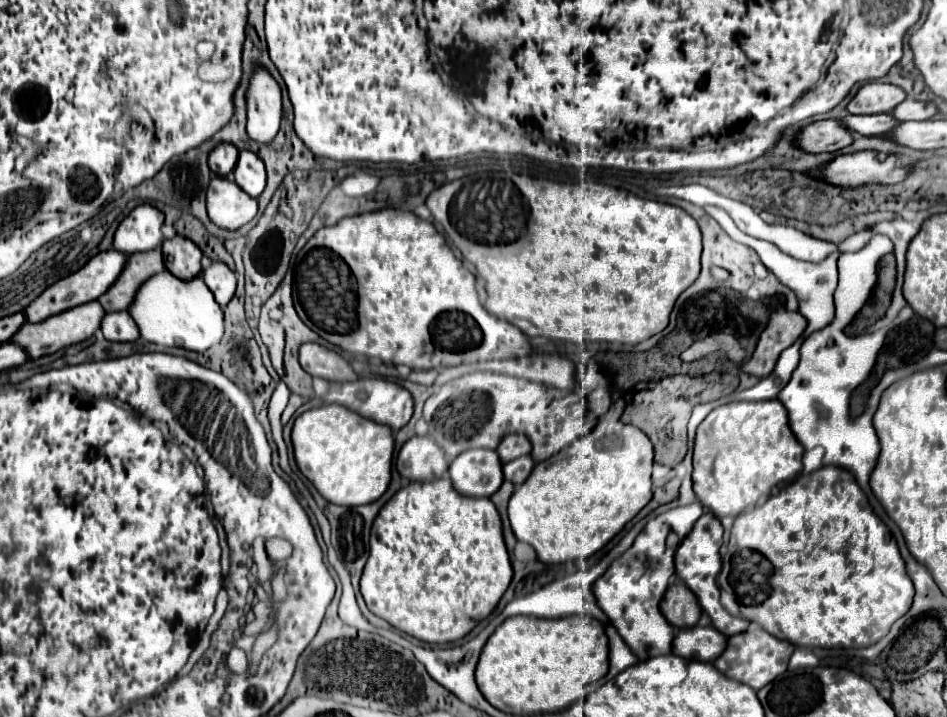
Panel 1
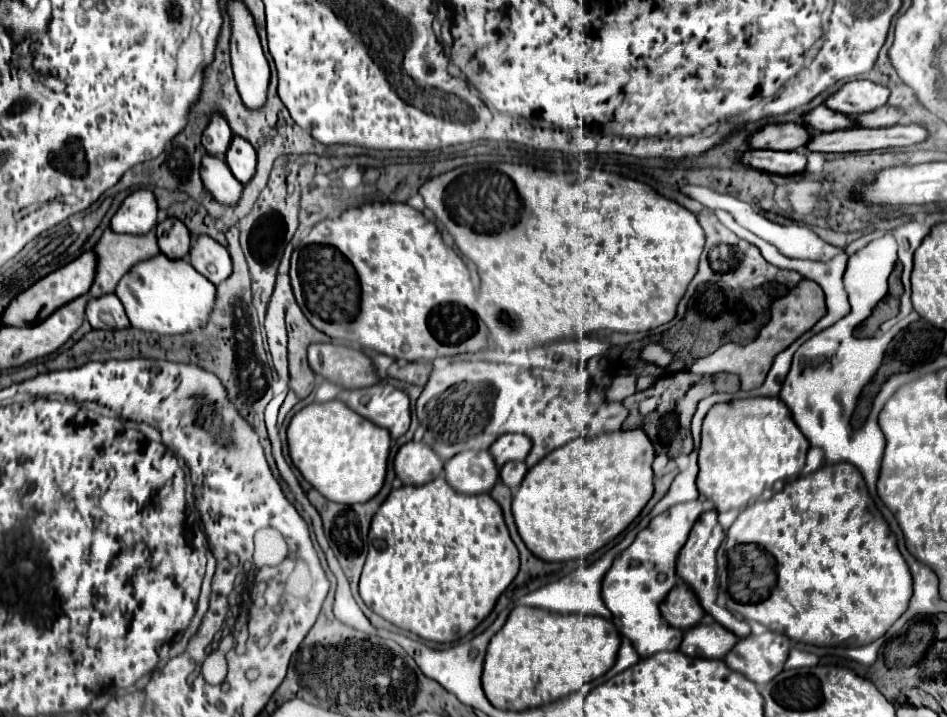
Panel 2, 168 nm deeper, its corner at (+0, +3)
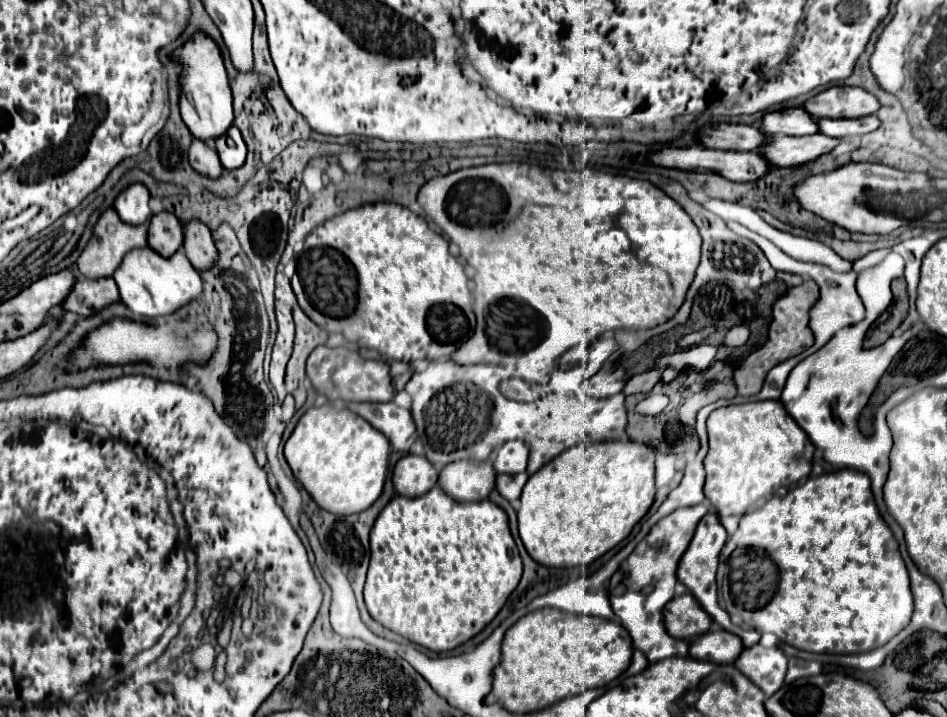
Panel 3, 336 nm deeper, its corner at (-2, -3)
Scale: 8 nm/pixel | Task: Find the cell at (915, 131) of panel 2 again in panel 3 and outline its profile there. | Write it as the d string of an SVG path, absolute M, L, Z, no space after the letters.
M824 134L788 138L788 136L770 136L768 146L762 150L764 156L774 166L800 166L820 158L822 154L830 154L840 144L838 138L830 138Z

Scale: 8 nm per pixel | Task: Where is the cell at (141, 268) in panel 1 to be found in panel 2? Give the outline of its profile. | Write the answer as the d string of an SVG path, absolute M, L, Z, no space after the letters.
M106 228L94 246L98 256L98 274L88 296L102 296L114 292L118 280L138 262L152 258L160 252L156 232L148 236L118 236L112 228Z

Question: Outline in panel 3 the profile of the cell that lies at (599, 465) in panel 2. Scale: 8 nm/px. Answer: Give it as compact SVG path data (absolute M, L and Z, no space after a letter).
M589 442L596 444L576 444L568 450L564 450L564 454L556 456L552 462L548 462L546 466L542 466L536 474L532 474L522 490L520 496L520 508L518 508L518 526L520 526L520 538L524 542L524 548L528 550L528 554L532 556L532 560L540 562L542 566L550 566L550 568L570 568L570 566L588 566L592 564L596 558L600 558L602 554L606 554L608 550L612 550L618 542L622 542L634 528L634 524L650 510L652 502L654 502L654 450L646 444L640 442Z

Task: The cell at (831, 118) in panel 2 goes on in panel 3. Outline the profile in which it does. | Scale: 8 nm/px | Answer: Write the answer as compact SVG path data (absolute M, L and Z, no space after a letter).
M784 108L778 112L768 112L762 118L760 128L764 134L786 134L786 136L808 136L818 134L818 120L804 108Z

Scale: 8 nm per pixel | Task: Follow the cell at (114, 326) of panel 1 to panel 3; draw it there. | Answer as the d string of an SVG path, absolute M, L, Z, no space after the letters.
M78 276L76 286L72 294L64 300L62 308L88 318L88 316L94 316L98 310L116 302L120 302L120 294L112 278L108 280L102 278L100 282L88 282L86 278Z

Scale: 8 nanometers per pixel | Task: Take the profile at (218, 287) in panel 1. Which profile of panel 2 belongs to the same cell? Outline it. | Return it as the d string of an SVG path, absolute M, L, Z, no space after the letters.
M198 236L194 246L190 248L188 256L190 256L190 264L200 274L210 278L214 284L220 284L232 272L232 262L230 262L228 250L210 236Z

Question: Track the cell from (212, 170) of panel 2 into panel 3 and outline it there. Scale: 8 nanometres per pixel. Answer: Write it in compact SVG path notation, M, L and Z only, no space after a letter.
M194 140L190 146L190 164L198 174L208 178L220 178L224 172L216 150L200 140Z

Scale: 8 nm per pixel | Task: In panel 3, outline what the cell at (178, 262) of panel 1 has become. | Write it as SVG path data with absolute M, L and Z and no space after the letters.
M160 212L150 218L148 246L160 256L170 258L184 242L184 232L180 220L170 212Z

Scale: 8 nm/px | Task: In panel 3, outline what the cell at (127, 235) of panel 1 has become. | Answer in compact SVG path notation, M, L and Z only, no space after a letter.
M132 184L116 198L114 210L118 212L118 216L124 224L140 226L152 218L148 200L150 200L148 188L144 184Z

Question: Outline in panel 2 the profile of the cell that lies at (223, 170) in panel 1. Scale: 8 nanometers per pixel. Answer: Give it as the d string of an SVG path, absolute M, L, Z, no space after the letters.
M218 114L210 116L210 124L202 134L202 146L206 148L206 152L212 156L224 154L228 150L230 140L232 140L232 132L230 126L226 124L226 118Z

